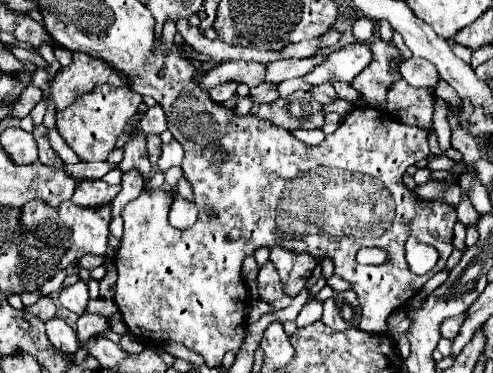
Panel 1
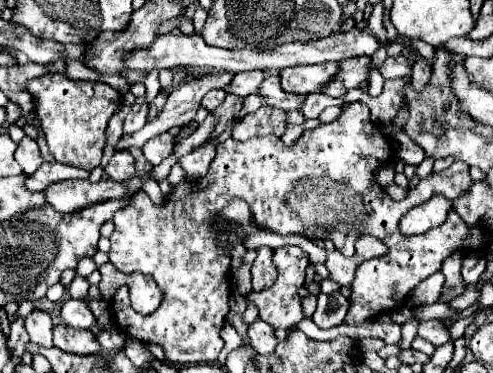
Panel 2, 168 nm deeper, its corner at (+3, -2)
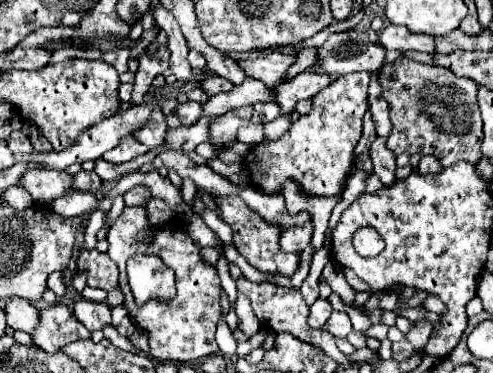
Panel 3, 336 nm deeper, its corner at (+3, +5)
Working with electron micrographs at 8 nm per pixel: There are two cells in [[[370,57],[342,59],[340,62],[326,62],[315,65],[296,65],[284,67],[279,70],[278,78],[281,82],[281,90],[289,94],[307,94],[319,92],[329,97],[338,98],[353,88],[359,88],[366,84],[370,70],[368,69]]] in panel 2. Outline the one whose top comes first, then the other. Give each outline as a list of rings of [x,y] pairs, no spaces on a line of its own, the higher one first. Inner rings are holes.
[[[370,57],[342,59],[338,62],[337,74],[327,84],[318,90],[323,95],[338,98],[353,88],[366,84],[370,70],[368,69]]]
[[[326,62],[315,65],[296,65],[279,70],[278,78],[281,90],[289,94],[307,94],[318,92],[337,74],[338,62]]]

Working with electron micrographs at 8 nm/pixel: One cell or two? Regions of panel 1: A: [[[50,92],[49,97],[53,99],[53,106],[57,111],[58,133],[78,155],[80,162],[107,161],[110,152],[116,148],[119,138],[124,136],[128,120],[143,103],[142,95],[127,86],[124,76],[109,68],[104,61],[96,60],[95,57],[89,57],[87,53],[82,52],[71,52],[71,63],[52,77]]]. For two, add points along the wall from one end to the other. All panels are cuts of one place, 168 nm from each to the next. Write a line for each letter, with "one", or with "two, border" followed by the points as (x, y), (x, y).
A: two, border (126, 86), (99, 83), (90, 92), (83, 94), (63, 111), (57, 112)

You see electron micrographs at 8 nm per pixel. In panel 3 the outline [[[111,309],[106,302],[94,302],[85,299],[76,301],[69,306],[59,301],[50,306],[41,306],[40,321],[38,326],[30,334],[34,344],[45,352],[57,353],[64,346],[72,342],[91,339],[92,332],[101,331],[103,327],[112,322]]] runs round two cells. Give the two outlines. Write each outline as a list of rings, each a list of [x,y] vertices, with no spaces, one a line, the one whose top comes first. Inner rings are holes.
[[[85,299],[76,301],[71,306],[73,315],[91,332],[101,331],[112,322],[111,309],[106,302],[94,302]]]
[[[59,301],[41,306],[40,321],[30,336],[41,350],[57,353],[72,342],[91,339],[91,334],[73,315],[71,306]]]

